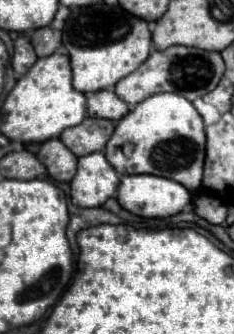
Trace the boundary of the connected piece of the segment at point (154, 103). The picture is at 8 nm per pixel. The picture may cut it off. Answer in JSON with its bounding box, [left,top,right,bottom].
[107,93,205,191]

